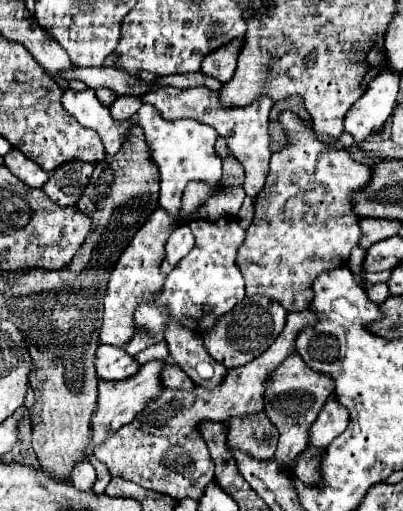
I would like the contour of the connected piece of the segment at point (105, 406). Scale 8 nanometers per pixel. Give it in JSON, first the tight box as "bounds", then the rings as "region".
{"bounds":[92,359,166,443],"region":[[[156,359],[148,361],[138,369],[138,375],[122,381],[98,381],[98,407],[92,417],[92,427],[94,427],[94,443],[102,443],[114,429],[130,423],[138,413],[142,413],[142,407],[150,403],[150,399],[158,399],[158,395],[164,391],[162,385],[162,367],[166,361]]]}

